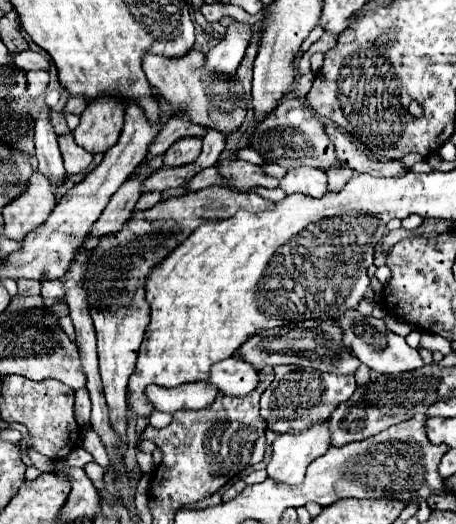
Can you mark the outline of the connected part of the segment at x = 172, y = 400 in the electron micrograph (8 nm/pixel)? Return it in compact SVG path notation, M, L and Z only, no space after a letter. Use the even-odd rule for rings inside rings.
M207 382L181 384L177 388L161 388L151 384L145 394L157 410L173 414L181 408L199 410L209 402L215 402L215 398L219 396L219 390L215 390L215 386L207 386Z

